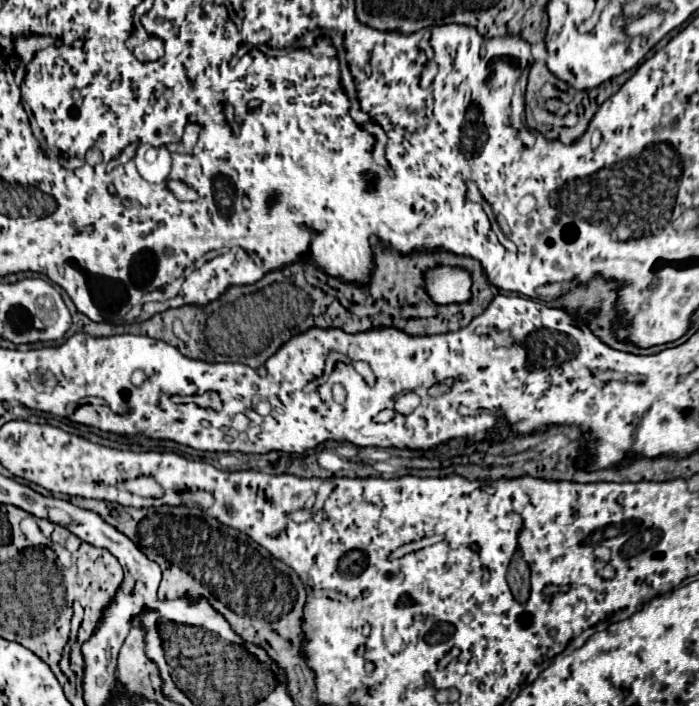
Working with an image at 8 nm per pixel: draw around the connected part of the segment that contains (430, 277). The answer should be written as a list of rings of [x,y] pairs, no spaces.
[[[436,266],[424,272],[424,290],[438,306],[464,304],[472,298],[472,274],[458,266]]]

